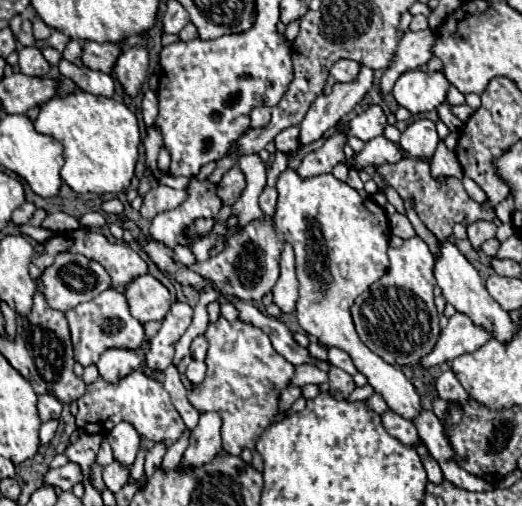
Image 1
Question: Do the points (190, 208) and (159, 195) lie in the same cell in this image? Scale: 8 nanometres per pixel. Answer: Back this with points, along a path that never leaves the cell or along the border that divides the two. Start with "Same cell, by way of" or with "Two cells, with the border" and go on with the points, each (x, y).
Two cells, with the border (151, 221), (158, 214), (178, 208), (188, 198), (187, 188)

